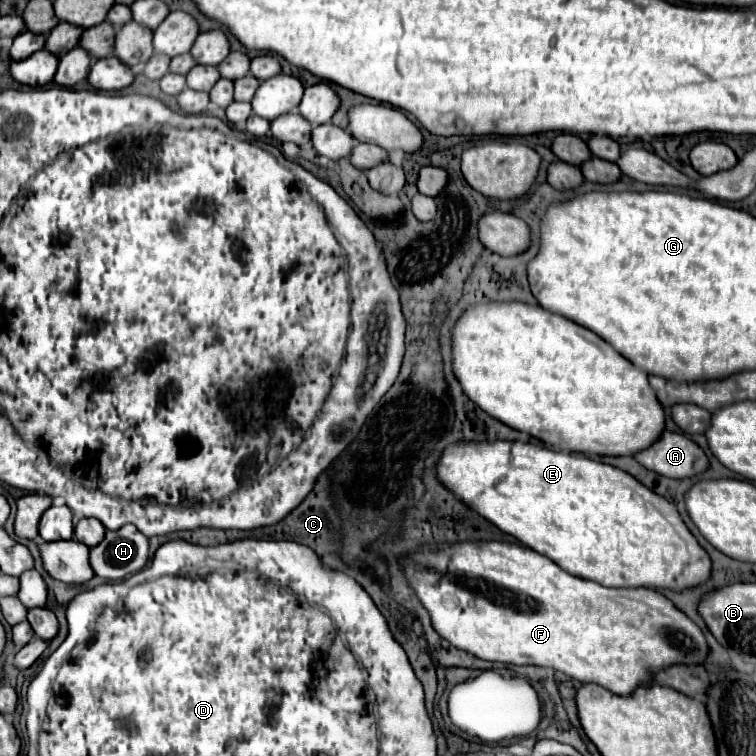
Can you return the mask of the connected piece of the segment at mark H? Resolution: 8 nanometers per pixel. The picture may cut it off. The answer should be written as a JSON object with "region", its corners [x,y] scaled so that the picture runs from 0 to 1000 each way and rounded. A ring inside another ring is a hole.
{"region":[[[164,694],[156,702],[140,702],[138,716],[119,726],[119,750],[140,769],[167,766],[172,758],[183,758],[196,742],[196,710],[185,708],[177,694]]]}

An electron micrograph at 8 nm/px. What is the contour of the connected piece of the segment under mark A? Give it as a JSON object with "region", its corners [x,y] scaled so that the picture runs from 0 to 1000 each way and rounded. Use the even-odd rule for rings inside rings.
{"region":[[[876,570],[870,583],[844,597],[839,607],[854,620],[892,634],[915,631],[937,618],[931,597],[907,575],[889,570]]]}

